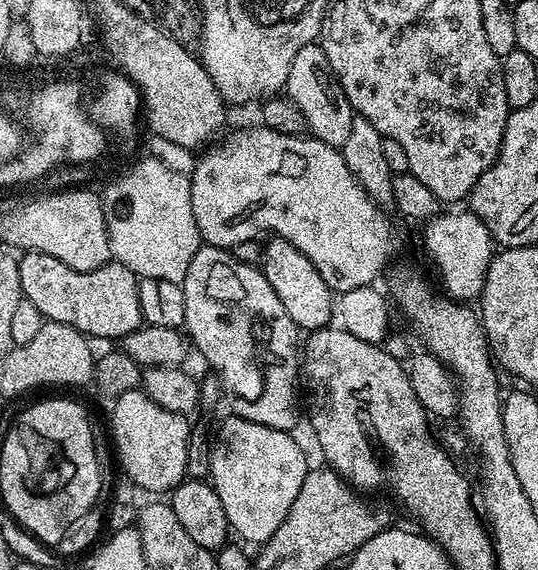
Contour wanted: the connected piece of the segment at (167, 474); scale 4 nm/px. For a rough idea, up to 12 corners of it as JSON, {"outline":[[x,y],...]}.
{"outline":[[139,389],[118,396],[122,474],[167,493],[188,474],[188,416]]}

